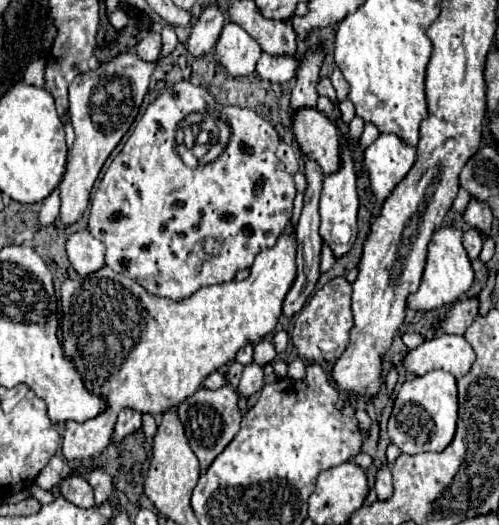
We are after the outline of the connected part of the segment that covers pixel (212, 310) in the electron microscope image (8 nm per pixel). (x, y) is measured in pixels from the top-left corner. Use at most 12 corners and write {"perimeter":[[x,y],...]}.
{"perimeter":[[291,224],[241,282],[183,302],[109,266],[61,284],[63,352],[105,398],[91,460],[119,410],[163,414],[275,328]]}

